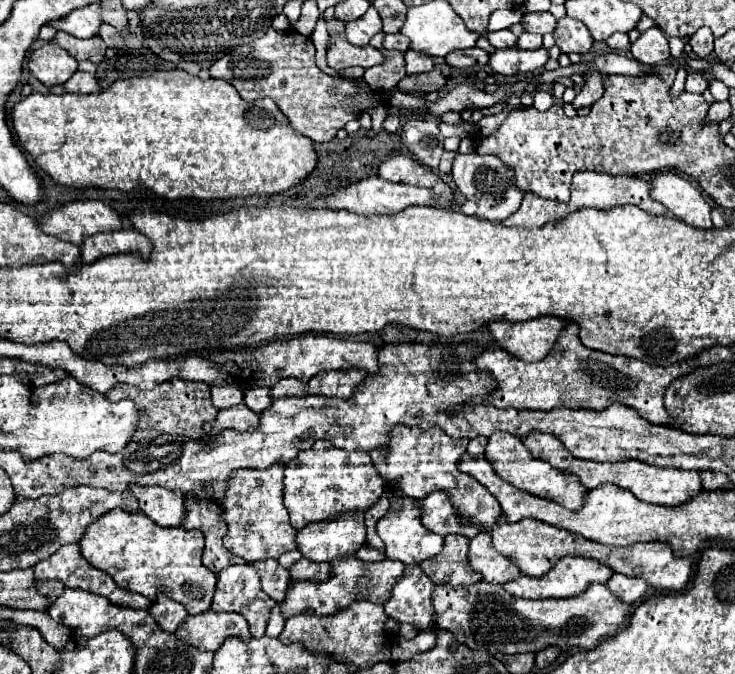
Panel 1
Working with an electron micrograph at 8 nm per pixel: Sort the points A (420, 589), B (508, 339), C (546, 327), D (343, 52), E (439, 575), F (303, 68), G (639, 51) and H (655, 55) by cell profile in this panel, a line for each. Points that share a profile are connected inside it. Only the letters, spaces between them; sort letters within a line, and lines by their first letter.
A
B C
D
E
F
G H

